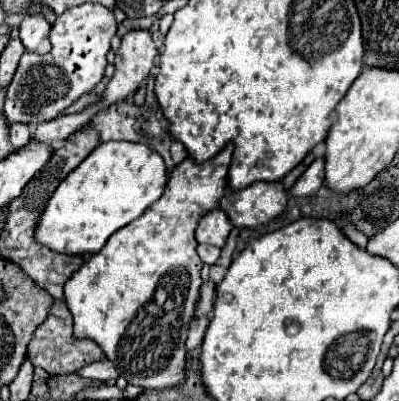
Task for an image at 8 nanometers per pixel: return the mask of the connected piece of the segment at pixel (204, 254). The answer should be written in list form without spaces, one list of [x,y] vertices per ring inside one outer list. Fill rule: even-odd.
[[[198,245],[196,247],[200,259],[206,263],[206,265],[214,265],[220,257],[220,249],[218,247],[210,247],[210,245]]]

